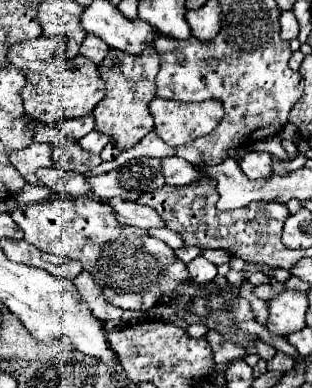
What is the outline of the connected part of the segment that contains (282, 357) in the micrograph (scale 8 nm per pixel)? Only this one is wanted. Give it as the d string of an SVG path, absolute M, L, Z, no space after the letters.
M277 350L275 358L267 362L267 370L277 370L277 372L289 372L295 366L295 358L291 358L289 354L283 354L281 350Z

